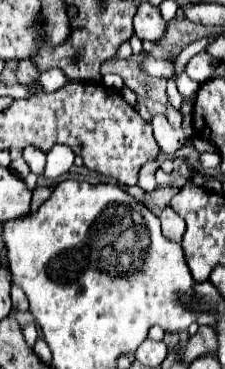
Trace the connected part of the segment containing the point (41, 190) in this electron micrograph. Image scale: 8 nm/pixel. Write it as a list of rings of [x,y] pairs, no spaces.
[[[38,187],[38,189],[34,189],[34,195],[32,195],[32,207],[30,207],[30,213],[34,213],[34,211],[38,211],[38,207],[50,197],[50,193],[52,193],[52,189],[50,187]]]

